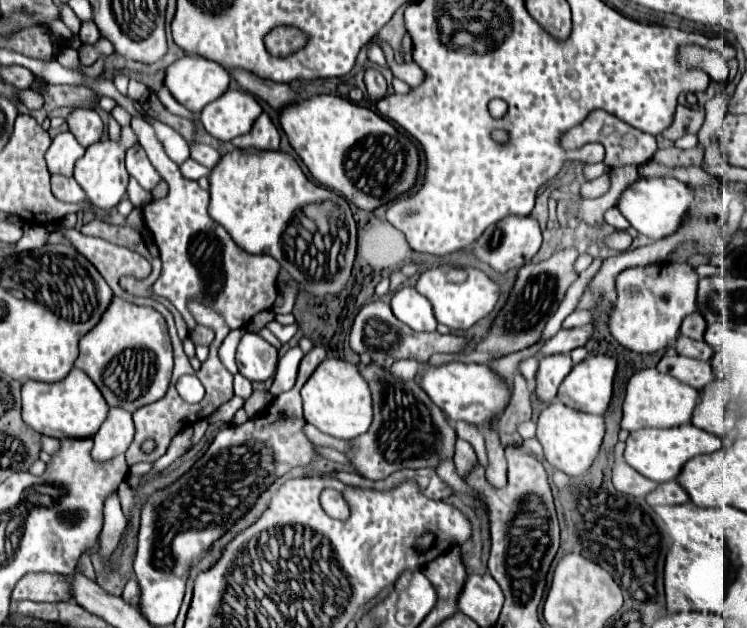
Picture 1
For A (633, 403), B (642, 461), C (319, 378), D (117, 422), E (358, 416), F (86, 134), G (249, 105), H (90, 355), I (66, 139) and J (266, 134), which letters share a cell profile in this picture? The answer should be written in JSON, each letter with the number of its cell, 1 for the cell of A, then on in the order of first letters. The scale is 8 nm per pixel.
{"A":1,"B":2,"C":3,"D":4,"E":3,"F":5,"G":6,"H":7,"I":8,"J":9}

